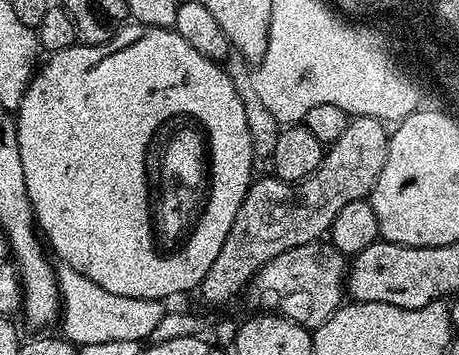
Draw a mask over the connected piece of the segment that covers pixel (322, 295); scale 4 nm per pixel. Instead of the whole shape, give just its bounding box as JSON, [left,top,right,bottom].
[245,240,348,330]

